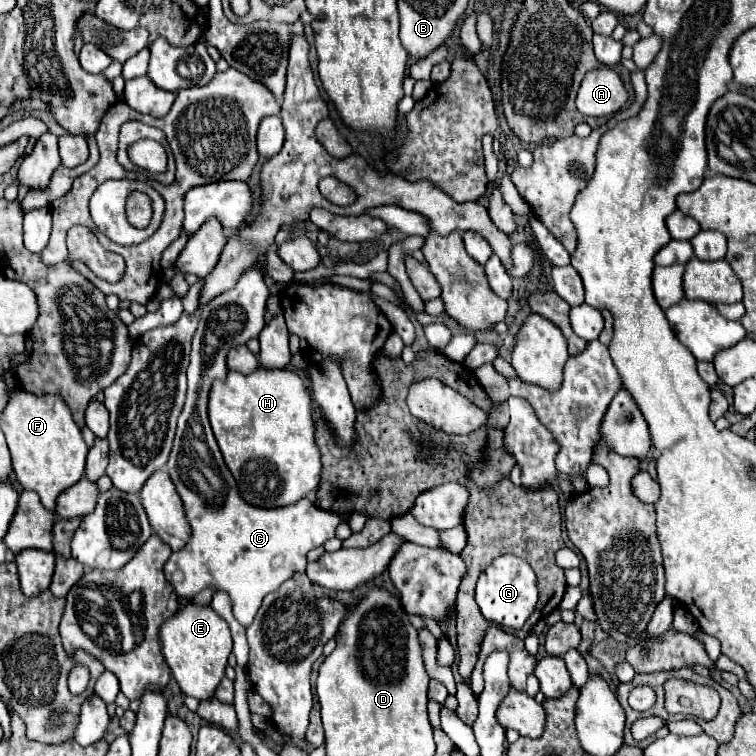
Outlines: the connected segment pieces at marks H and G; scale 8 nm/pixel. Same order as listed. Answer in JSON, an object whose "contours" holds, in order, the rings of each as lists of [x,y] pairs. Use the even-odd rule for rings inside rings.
{"contours":[[[[258,368],[248,376],[230,370],[222,384],[214,384],[208,414],[224,462],[238,482],[240,496],[248,504],[280,508],[296,504],[318,488],[322,462],[314,438],[312,396],[306,382],[294,370]],[[264,464],[266,476],[278,480],[276,492],[266,488],[266,500],[264,496],[258,496],[258,492],[264,494]]],[[[504,554],[496,558],[480,576],[476,582],[476,604],[480,606],[482,616],[488,622],[494,622],[498,626],[520,630],[524,622],[534,612],[534,606],[538,602],[538,584],[536,574],[530,568],[530,564],[514,554]]]]}

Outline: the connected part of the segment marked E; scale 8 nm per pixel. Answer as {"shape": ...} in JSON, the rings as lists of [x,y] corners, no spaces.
{"shape":[[[188,602],[180,606],[180,612],[176,612],[176,616],[168,618],[162,624],[160,638],[162,638],[162,654],[180,690],[196,700],[214,698],[218,684],[224,678],[228,656],[232,652],[232,638],[226,620],[222,620],[210,606],[198,606]]]}

